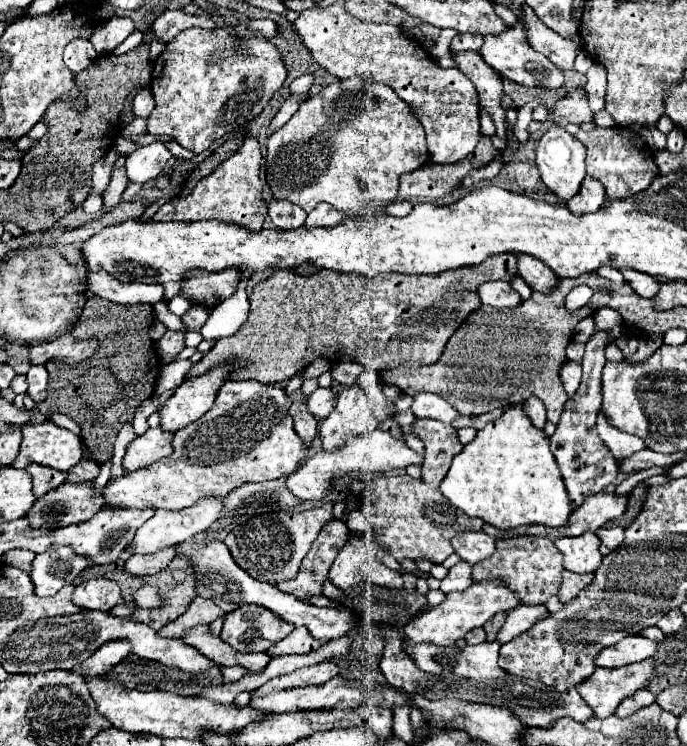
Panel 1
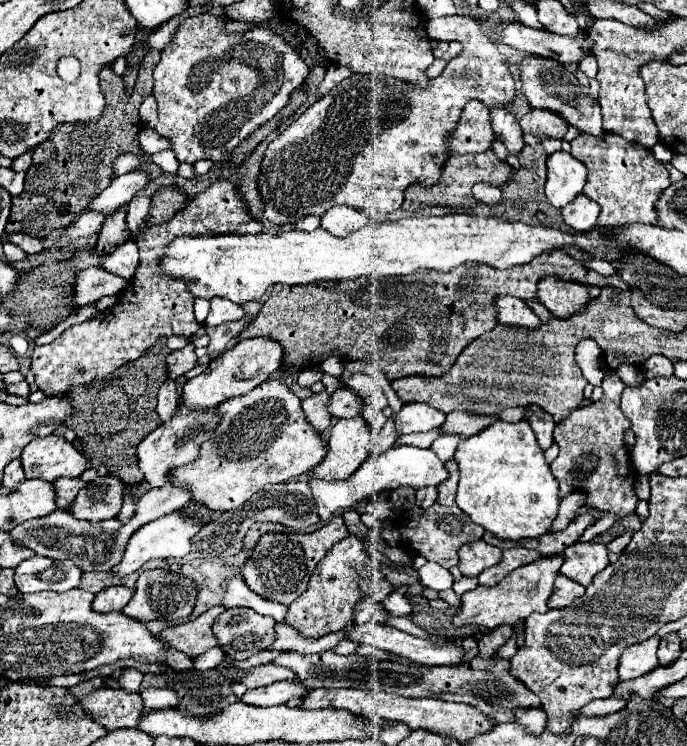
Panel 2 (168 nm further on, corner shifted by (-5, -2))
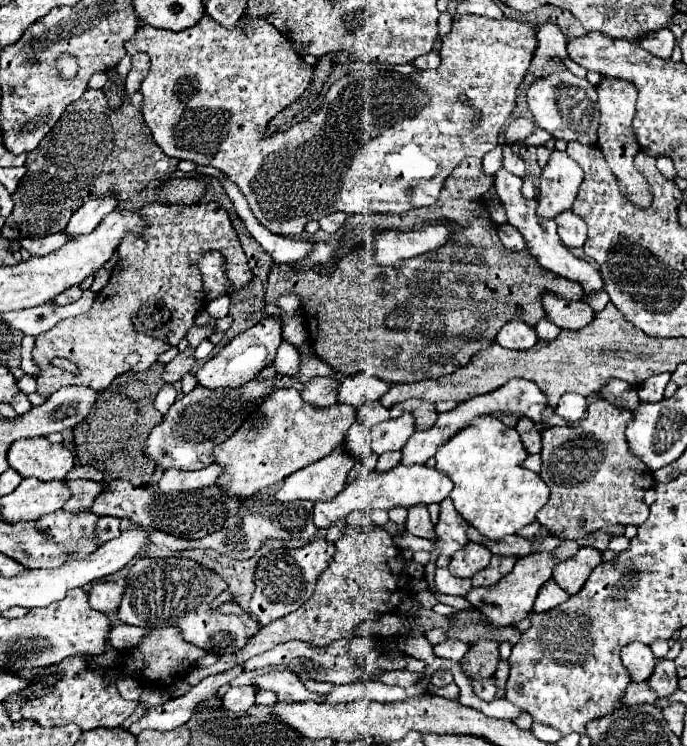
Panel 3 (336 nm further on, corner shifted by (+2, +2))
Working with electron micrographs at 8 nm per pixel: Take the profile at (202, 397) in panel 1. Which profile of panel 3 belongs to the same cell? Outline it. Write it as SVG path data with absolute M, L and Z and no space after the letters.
M264 318L250 330L232 338L216 356L212 356L202 368L198 368L196 380L204 388L226 388L226 386L238 388L238 386L254 380L262 372L262 368L266 368L268 356L270 356L270 364L274 362L274 356L276 356L276 350L280 344L282 344L280 318Z

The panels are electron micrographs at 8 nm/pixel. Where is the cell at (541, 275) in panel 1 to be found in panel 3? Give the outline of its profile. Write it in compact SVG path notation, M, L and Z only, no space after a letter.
M552 292L542 294L542 306L548 320L566 330L584 328L584 324L590 324L594 316L594 310L584 300L564 300L562 296Z

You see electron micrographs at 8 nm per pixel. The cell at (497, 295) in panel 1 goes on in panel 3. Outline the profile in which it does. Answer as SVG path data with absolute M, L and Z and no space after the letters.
M520 308L516 310L516 316L506 322L498 336L496 336L496 342L504 348L512 348L512 350L526 350L526 348L532 348L536 344L538 336L534 332L532 326L528 326L524 320L522 320L522 312Z

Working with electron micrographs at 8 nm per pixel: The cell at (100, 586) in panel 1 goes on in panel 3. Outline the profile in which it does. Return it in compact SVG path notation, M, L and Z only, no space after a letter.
M96 582L88 592L88 604L98 612L114 612L118 610L124 596L124 588L116 582Z

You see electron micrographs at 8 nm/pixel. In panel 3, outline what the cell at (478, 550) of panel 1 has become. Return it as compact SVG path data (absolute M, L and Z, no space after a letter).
M468 542L464 548L460 548L452 556L448 570L458 578L472 578L478 570L482 570L490 564L490 558L492 558L492 552L486 546Z

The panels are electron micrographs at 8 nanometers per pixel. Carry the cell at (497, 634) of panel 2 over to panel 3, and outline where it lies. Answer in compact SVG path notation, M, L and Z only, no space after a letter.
M480 640L470 646L470 650L460 660L460 664L470 678L488 680L494 676L498 660L500 660L498 644L494 644L492 640Z

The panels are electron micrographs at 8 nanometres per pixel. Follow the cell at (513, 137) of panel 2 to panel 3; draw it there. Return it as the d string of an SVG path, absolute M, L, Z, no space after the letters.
M502 144L502 158L504 158L504 168L510 170L512 174L524 178L526 176L526 168L524 168L524 160L514 152L512 144Z

